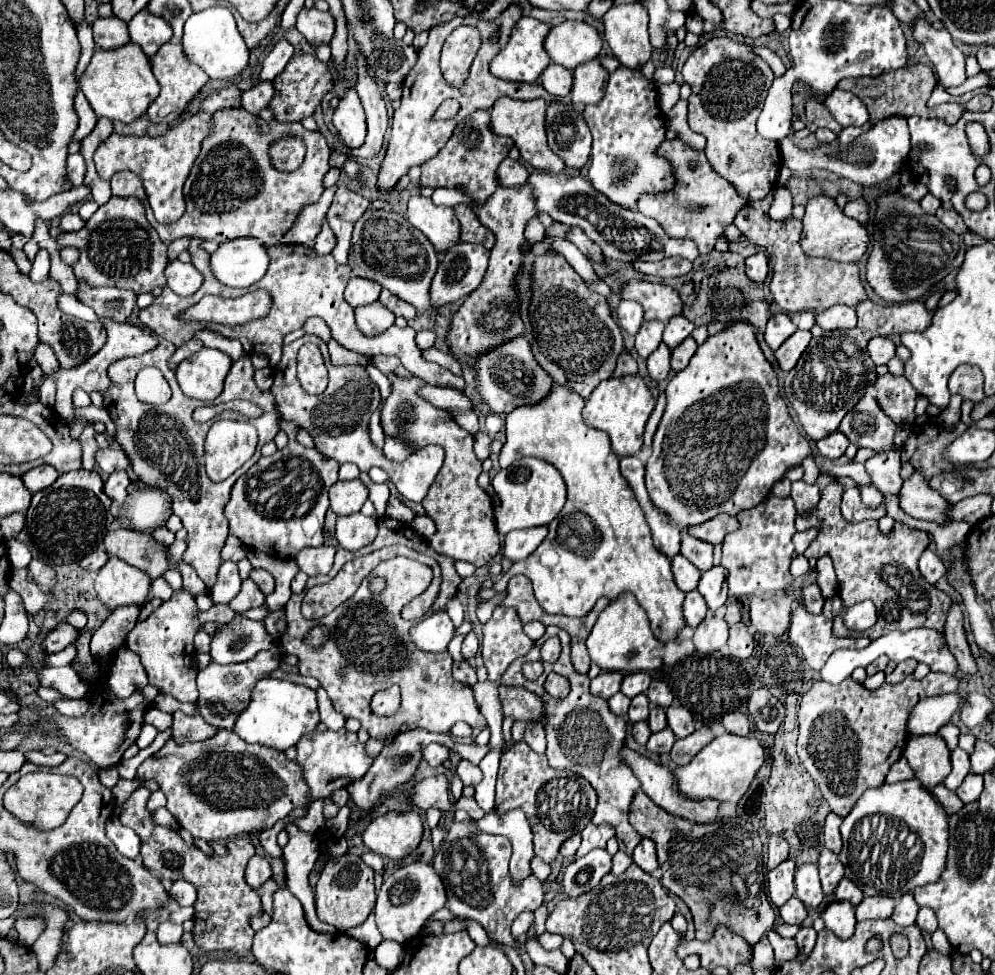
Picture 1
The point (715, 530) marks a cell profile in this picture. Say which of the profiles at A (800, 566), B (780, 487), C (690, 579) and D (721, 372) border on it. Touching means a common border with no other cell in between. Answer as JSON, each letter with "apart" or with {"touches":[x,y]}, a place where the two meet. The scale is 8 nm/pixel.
{"A":"apart","B":"apart","C":"apart","D":{"touches":[710,518]}}

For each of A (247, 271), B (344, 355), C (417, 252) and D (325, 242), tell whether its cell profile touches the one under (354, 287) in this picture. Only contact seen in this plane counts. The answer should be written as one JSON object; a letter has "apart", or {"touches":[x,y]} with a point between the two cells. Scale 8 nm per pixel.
{"A":"apart","B":"apart","C":{"touches":[370,280]},"D":"apart"}

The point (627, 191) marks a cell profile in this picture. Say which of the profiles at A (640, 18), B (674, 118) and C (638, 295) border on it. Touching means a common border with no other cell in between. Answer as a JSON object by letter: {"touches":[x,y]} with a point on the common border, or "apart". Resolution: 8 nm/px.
{"A":{"touches":[630,68]},"B":{"touches":[665,121]},"C":"apart"}

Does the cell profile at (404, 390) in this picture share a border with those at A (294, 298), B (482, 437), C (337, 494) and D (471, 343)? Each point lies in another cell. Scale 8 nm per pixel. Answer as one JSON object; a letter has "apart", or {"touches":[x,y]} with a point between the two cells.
{"A":{"touches":[388,355]},"B":{"touches":[473,450]},"C":"apart","D":"apart"}

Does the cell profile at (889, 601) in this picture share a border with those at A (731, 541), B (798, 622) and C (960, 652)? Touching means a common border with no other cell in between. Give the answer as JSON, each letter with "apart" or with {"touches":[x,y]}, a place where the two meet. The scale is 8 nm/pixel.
{"A":{"touches":[795,523]},"B":{"touches":[865,636]},"C":{"touches":[946,615]}}

